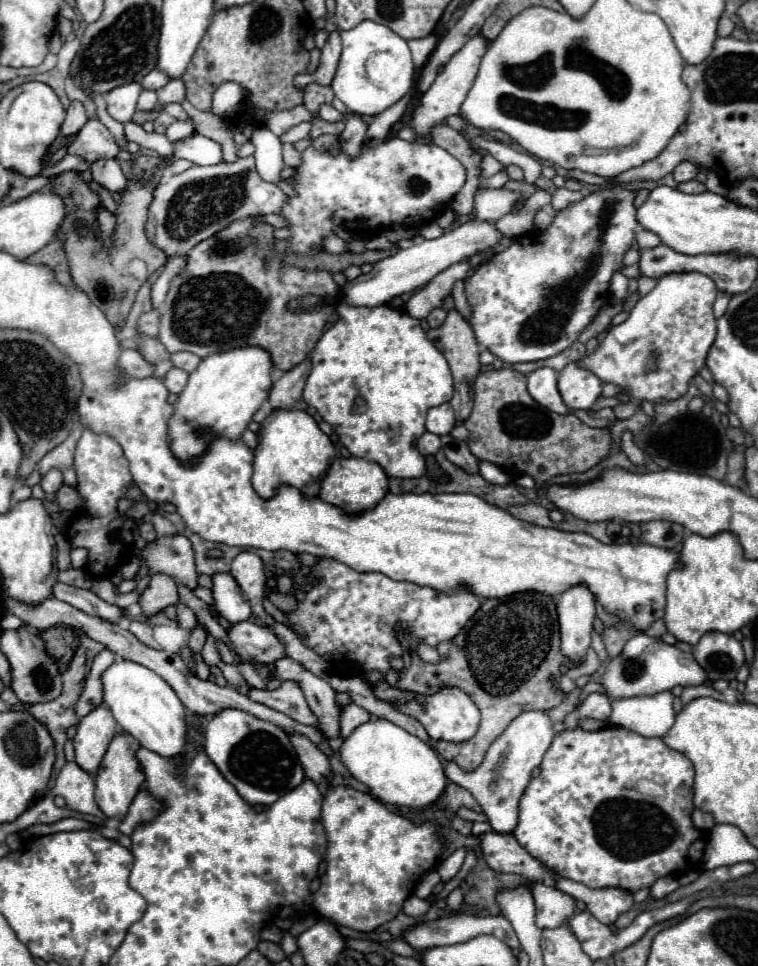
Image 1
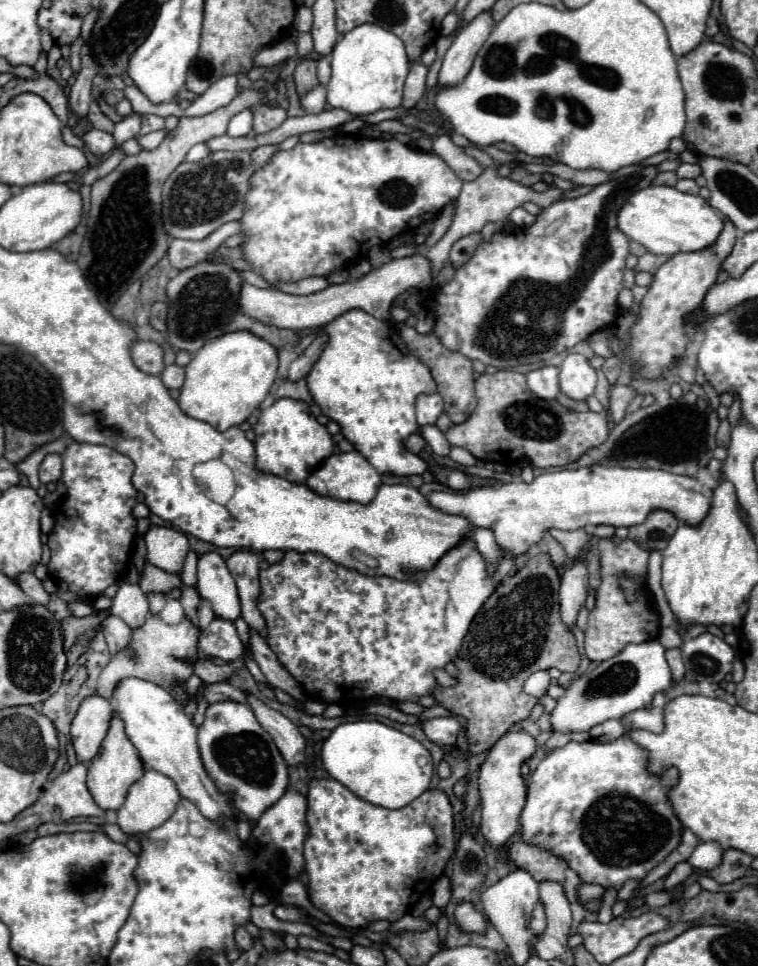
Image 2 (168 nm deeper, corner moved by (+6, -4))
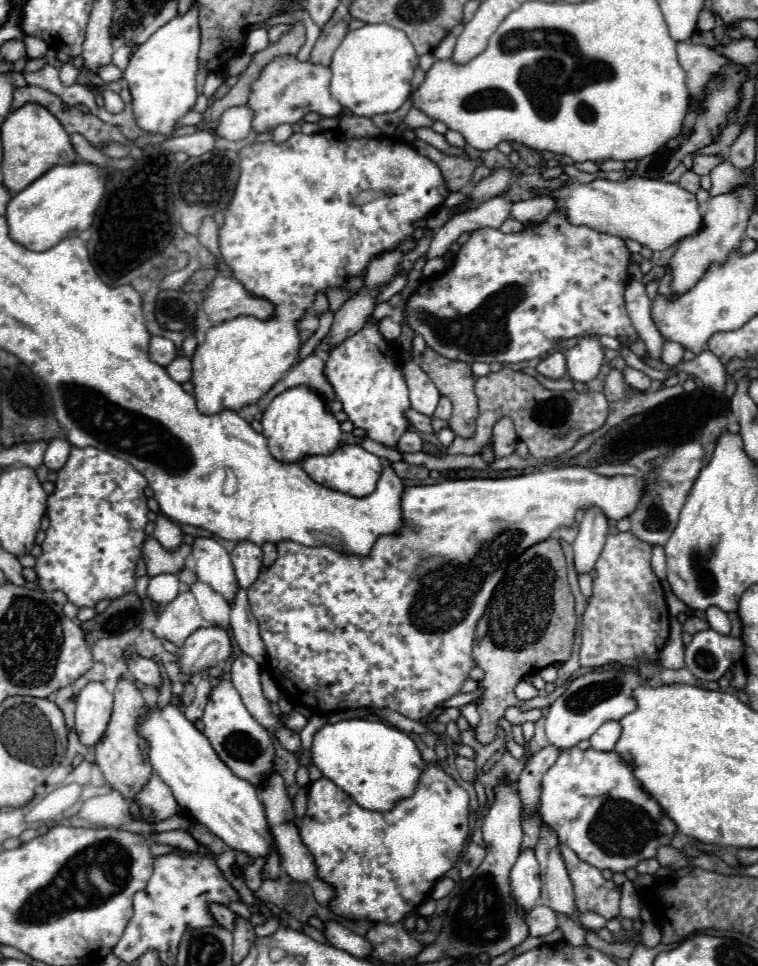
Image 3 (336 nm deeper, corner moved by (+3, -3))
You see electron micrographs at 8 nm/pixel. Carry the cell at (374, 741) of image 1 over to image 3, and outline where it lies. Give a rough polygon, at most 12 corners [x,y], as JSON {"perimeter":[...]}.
{"perimeter":[[352,718],[314,734],[318,770],[366,810],[414,796],[414,740]]}

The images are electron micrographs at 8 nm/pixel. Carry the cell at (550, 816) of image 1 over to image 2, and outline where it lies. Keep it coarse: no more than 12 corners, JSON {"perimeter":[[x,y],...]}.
{"perimeter":[[627,735],[529,779],[523,841],[585,883],[643,879],[681,841]]}

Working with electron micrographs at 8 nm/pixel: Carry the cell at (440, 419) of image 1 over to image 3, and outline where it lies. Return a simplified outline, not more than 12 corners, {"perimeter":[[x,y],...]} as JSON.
{"perimeter":[[404,362],[412,408],[432,416],[440,400],[436,384],[418,362]]}

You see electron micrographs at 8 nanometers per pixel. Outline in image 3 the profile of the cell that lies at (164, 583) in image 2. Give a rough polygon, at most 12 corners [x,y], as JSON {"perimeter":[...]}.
{"perimeter":[[152,536],[142,556],[148,576],[180,574],[192,550],[168,552]]}

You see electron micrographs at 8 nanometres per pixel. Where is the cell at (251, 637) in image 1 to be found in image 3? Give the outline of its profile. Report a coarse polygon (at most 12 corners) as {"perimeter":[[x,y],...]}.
{"perimeter":[[220,626],[196,630],[182,648],[184,674],[196,674],[232,654]]}

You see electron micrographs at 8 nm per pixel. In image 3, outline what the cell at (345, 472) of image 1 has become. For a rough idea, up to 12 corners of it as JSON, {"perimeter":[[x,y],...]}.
{"perimeter":[[358,444],[300,462],[318,484],[364,498],[382,472]]}

